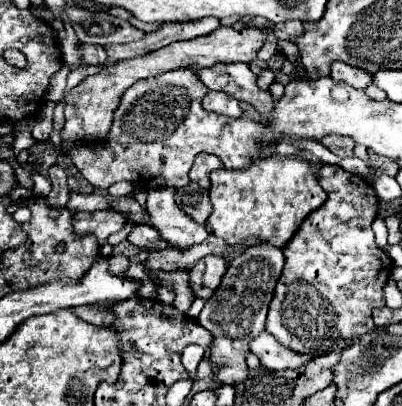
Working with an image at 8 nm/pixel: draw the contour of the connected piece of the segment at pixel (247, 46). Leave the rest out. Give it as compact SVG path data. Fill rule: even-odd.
M218 28L216 32L208 36L200 36L186 42L172 42L164 48L158 48L154 52L148 52L144 56L136 56L130 60L118 60L104 64L102 60L96 62L100 66L100 72L94 76L84 78L68 96L66 96L66 122L62 132L62 148L68 142L76 140L90 140L90 138L104 138L108 134L108 128L112 124L112 114L116 110L116 104L120 102L122 92L132 86L136 80L156 76L168 70L186 68L188 64L196 64L200 68L214 66L214 64L234 64L234 62L252 62L262 48L264 32L258 28Z

